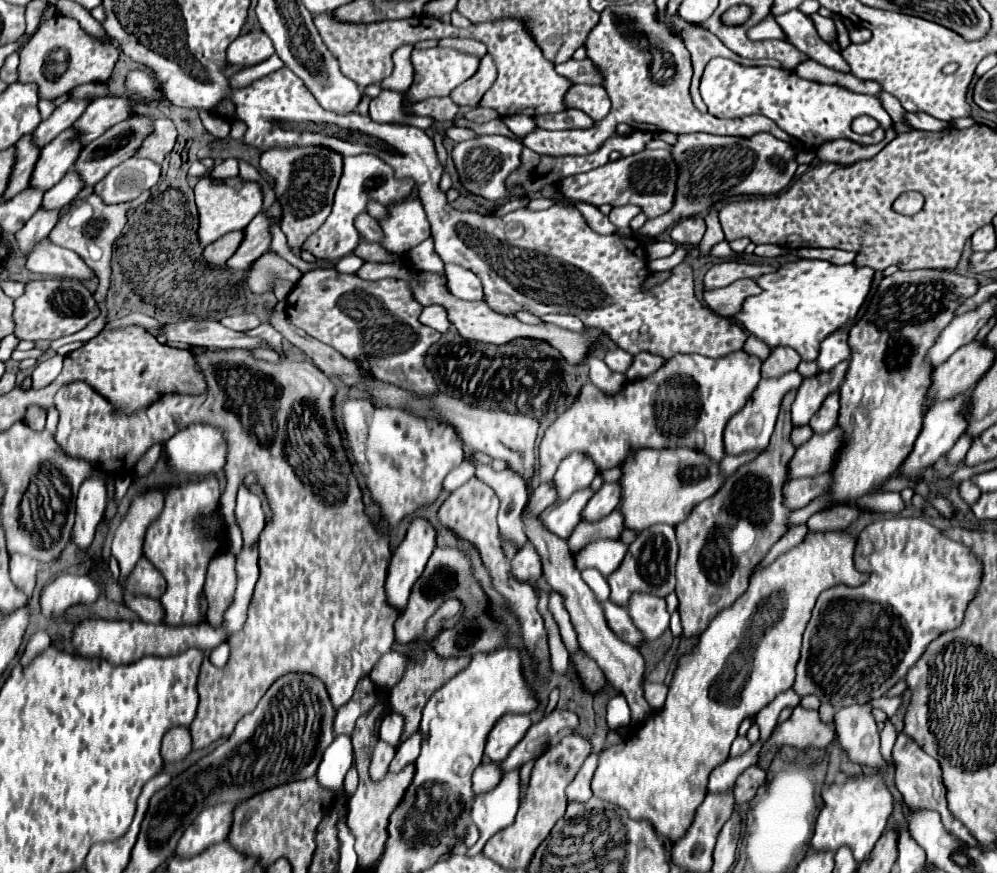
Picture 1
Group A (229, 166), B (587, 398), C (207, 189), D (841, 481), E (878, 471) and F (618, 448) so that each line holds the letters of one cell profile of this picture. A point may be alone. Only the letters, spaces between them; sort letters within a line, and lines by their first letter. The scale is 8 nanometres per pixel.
A
B F
C
D E

